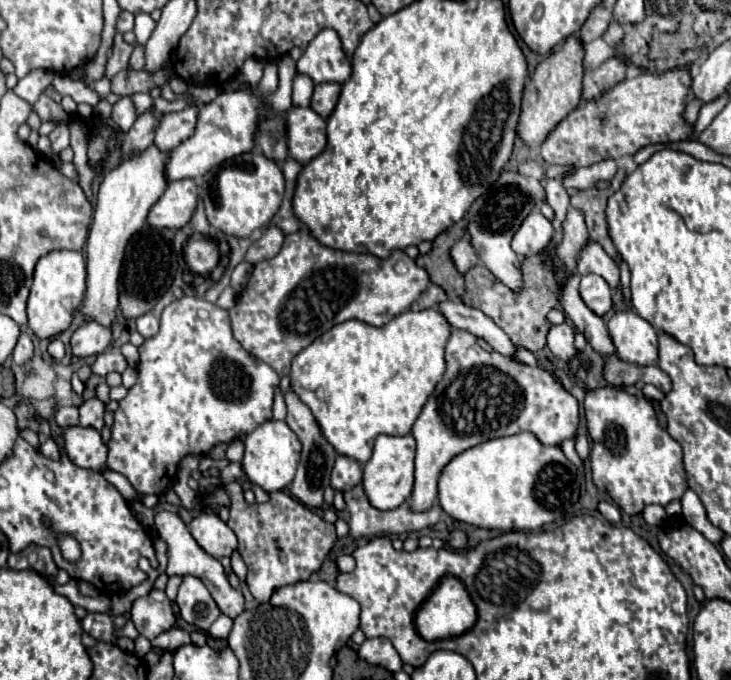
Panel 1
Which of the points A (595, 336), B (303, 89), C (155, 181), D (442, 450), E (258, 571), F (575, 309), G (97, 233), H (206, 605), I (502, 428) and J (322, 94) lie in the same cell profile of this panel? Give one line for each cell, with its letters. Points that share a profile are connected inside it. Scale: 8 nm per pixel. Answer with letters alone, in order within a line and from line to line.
A F
B
C G
D I
E
H
J

